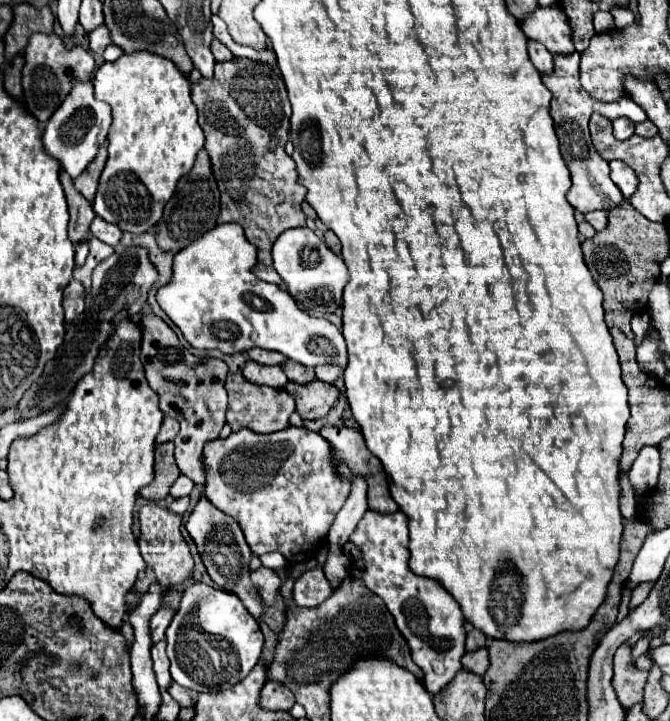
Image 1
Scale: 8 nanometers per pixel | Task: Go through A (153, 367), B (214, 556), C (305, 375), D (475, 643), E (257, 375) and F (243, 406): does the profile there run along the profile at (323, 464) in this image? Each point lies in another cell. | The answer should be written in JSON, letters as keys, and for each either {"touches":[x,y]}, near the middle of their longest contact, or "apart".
{"A":{"touches":[202,462]},"B":{"touches":[233,518]},"C":"apart","D":"apart","E":"apart","F":{"touches":[260,432]}}

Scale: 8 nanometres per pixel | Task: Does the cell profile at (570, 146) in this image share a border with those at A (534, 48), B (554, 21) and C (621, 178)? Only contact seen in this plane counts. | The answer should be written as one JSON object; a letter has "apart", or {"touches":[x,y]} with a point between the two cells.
{"A":{"touches":[553,67]},"B":{"touches":[563,54]},"C":{"touches":[614,182]}}

